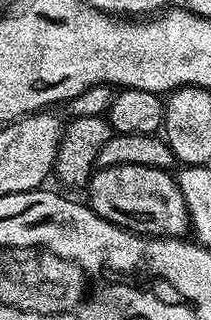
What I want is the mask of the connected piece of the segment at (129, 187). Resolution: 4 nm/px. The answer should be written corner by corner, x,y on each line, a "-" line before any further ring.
135,165
98,169
88,182
89,189
90,209
121,229
131,229
133,233
151,237
182,239
187,236
190,228
188,207
184,203
184,195
180,195
177,180
165,169

